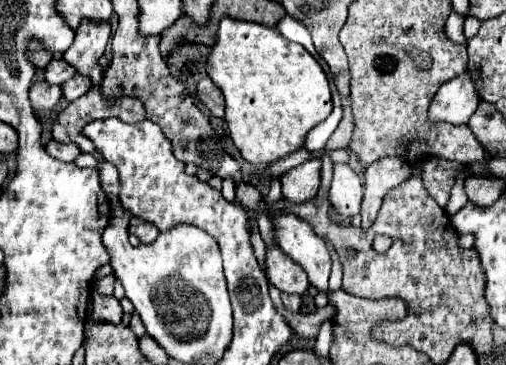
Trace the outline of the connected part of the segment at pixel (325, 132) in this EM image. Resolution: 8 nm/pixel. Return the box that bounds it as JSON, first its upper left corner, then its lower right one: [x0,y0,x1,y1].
[303,93,341,153]

